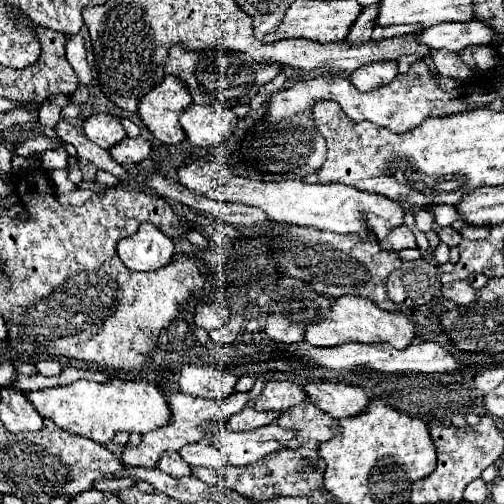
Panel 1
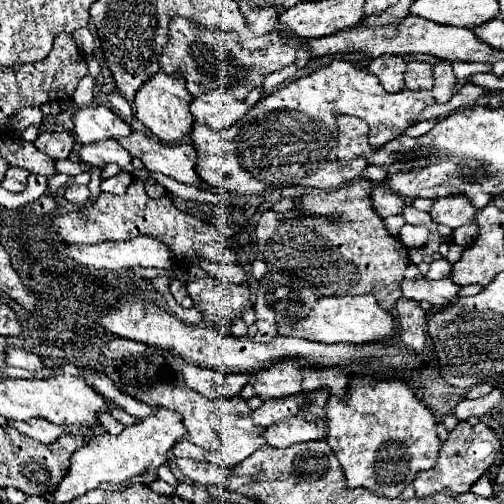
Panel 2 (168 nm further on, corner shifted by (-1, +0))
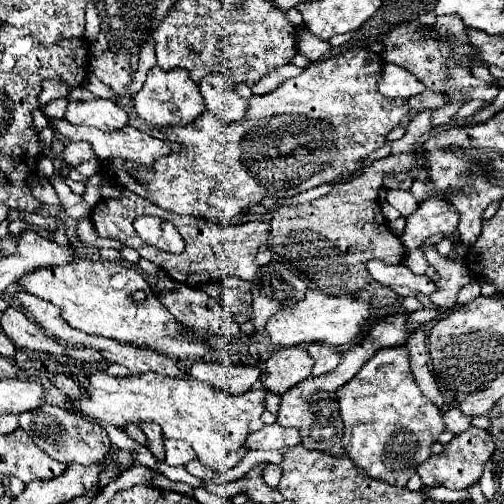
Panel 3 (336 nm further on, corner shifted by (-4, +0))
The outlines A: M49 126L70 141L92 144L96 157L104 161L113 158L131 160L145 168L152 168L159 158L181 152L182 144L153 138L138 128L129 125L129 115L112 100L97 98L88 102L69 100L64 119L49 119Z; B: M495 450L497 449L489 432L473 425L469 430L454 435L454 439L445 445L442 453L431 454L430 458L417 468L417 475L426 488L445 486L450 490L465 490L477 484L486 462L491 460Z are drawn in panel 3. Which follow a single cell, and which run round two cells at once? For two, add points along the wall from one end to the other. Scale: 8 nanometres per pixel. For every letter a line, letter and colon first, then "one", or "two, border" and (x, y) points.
A: two, border (64, 119), (76, 125), (90, 125), (104, 131), (115, 131), (129, 125)
B: one

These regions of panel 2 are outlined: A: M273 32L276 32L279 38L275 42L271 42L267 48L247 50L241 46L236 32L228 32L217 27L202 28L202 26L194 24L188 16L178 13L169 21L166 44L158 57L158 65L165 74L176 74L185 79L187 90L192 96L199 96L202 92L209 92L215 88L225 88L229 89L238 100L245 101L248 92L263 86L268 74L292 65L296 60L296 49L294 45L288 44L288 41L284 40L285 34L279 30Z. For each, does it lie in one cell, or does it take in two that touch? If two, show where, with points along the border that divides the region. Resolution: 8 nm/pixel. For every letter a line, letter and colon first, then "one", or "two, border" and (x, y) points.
A: one

